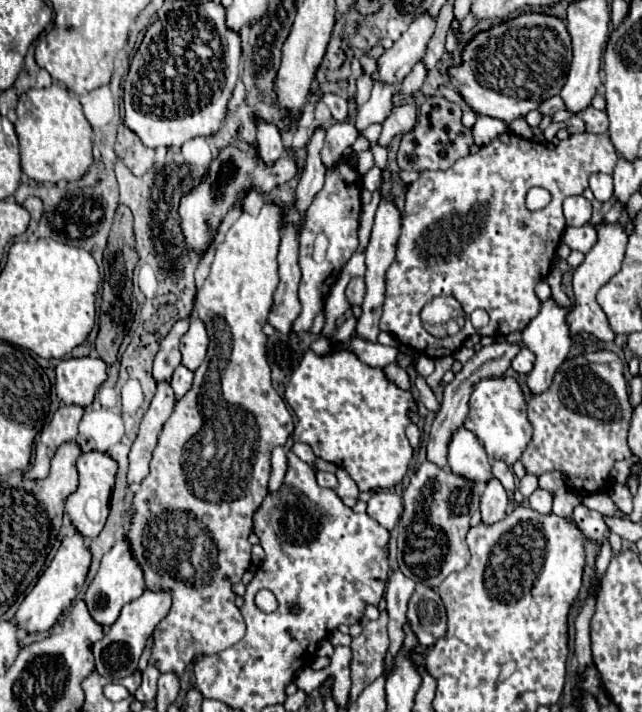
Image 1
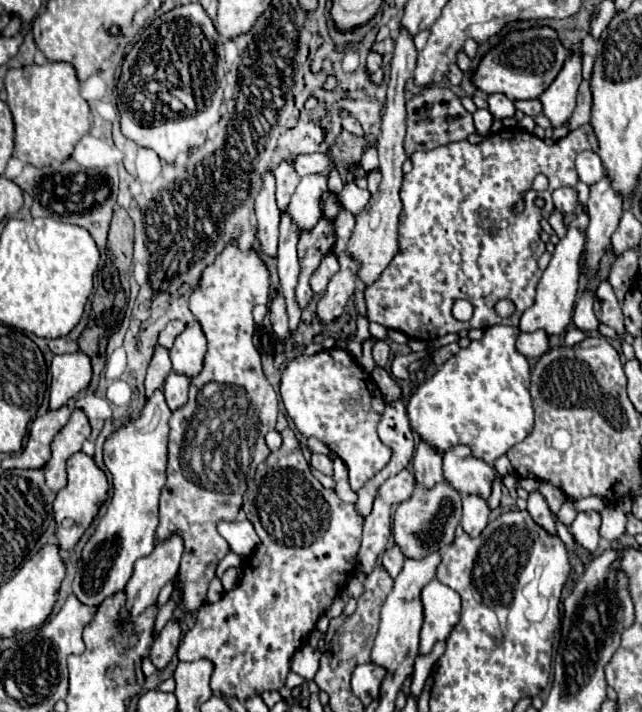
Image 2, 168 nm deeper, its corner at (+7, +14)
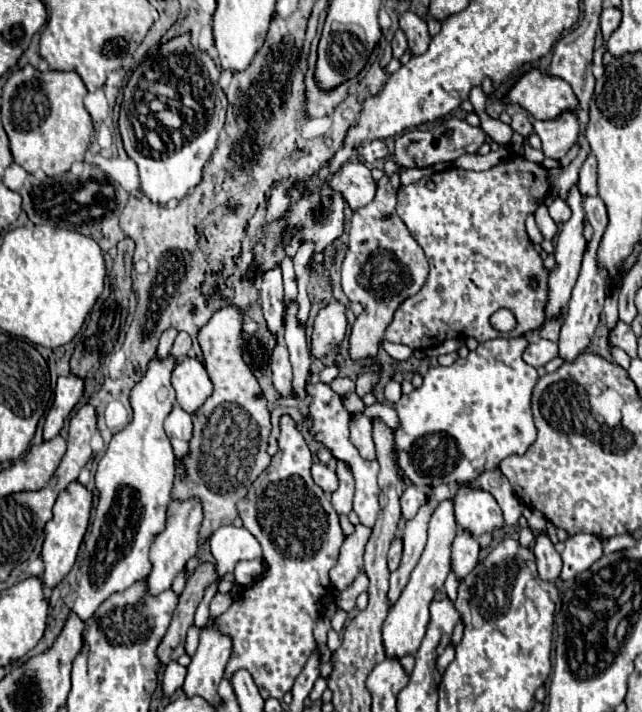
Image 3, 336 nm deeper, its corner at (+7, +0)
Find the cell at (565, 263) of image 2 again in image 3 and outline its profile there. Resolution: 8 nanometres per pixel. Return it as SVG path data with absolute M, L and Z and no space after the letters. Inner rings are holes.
M573 186L571 192L569 192L569 198L567 198L567 204L571 206L573 216L563 224L563 228L557 236L557 246L555 246L555 262L557 264L549 272L549 290L547 290L547 304L545 304L545 318L547 320L555 320L555 318L563 316L565 306L571 300L571 288L573 288L573 284L577 280L577 274L579 274L579 268L581 268L581 258L583 258L583 252L585 252L585 236L583 236L585 214L583 214L581 198L583 196L579 194L579 188Z

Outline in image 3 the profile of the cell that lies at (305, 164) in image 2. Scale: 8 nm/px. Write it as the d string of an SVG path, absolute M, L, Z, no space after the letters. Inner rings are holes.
M359 160L347 162L339 172L335 172L327 180L327 186L339 192L353 212L367 206L375 198L377 190L375 180L371 178L371 170Z

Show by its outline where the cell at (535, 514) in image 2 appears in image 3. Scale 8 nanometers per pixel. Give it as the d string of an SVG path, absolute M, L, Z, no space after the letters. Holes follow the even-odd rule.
M547 534L535 536L533 552L535 552L535 558L537 558L539 576L541 576L543 580L555 582L555 580L559 578L559 574L561 574L561 556L559 556L559 552L555 550L555 546L553 546L553 542L549 540Z

